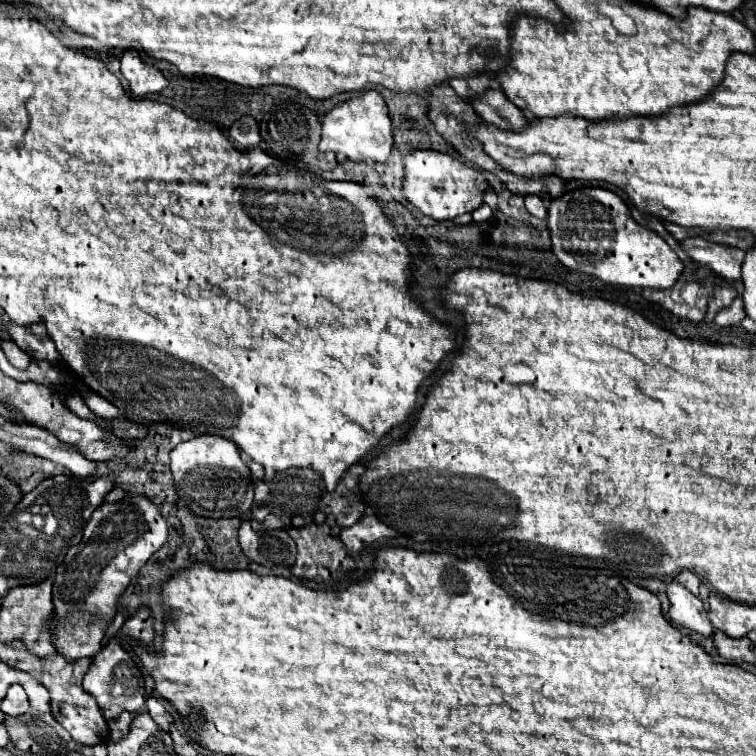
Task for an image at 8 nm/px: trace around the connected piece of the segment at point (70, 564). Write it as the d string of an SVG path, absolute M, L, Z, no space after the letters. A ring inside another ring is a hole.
M127 496L113 504L101 504L91 520L85 526L83 538L79 544L71 546L65 560L57 568L53 582L53 604L55 604L55 622L51 624L57 650L67 660L77 660L83 656L95 656L101 650L101 640L117 614L117 600L139 574L141 566L167 542L167 522L161 516L159 508L147 496Z

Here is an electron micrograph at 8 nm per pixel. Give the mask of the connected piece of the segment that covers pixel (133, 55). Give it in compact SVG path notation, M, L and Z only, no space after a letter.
M125 50L121 56L121 74L127 78L129 88L135 96L153 94L167 86L165 76L155 68L145 64L137 50Z

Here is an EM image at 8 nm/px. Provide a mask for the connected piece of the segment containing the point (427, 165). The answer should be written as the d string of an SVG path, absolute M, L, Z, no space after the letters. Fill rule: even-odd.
M415 150L405 158L405 198L415 204L423 214L431 218L455 218L465 212L473 212L483 204L485 192L489 188L489 182L483 178L483 174L463 164L461 160L437 152L437 150Z

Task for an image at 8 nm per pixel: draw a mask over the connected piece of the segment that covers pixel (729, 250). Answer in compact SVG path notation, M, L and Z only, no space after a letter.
M699 236L685 238L679 242L679 246L699 266L709 266L711 270L715 270L717 274L721 274L729 280L741 280L741 262L745 256L745 252L741 248L709 242Z

